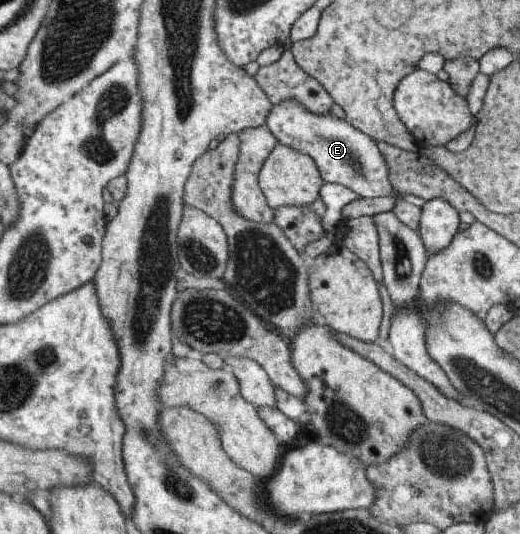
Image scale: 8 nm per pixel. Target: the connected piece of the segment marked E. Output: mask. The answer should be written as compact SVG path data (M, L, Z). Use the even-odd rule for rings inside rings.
M293 99L276 104L269 113L266 125L279 143L312 156L325 182L342 184L361 197L391 196L399 200L390 179L389 163L377 141L355 128L346 118L313 112Z

